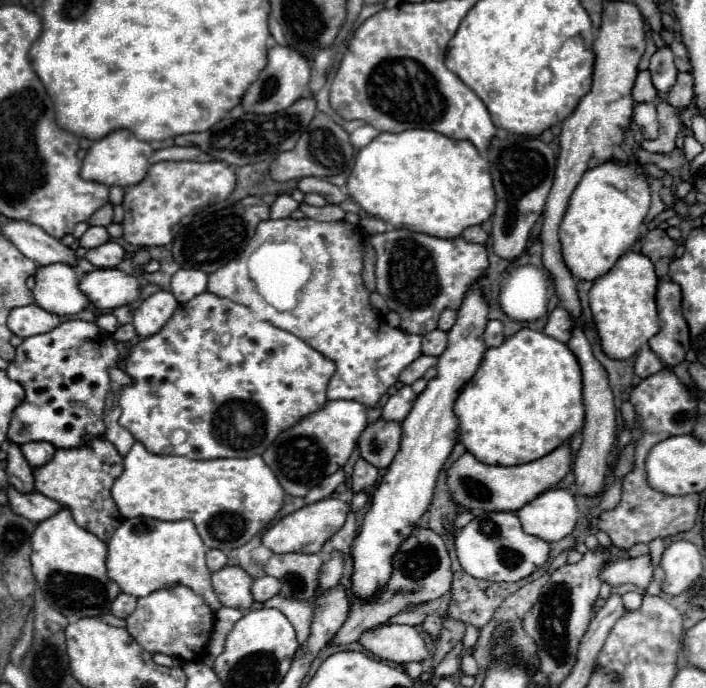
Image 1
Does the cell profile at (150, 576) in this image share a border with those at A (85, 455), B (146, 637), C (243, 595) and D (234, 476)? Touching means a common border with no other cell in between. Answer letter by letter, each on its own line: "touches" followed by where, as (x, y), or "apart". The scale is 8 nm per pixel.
A: touches (114, 532)
B: touches (186, 587)
C: touches (214, 590)
D: touches (174, 520)

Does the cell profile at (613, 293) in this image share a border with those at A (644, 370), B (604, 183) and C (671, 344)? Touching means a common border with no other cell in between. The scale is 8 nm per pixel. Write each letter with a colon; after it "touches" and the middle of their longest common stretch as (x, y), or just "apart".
A: touches (639, 349)
B: touches (612, 266)
C: touches (657, 313)

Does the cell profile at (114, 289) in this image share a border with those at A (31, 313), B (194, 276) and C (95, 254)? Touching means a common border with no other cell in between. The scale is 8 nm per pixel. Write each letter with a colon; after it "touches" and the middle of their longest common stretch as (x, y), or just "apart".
A: apart
B: apart
C: touches (107, 267)

